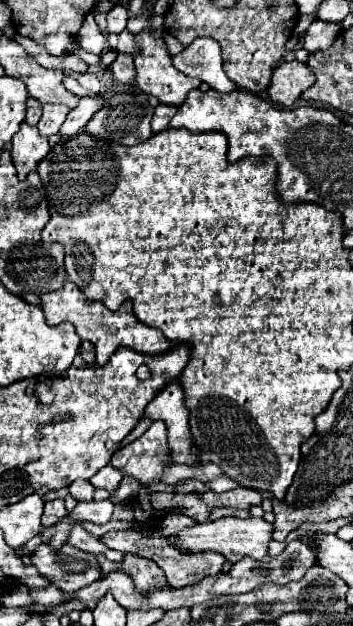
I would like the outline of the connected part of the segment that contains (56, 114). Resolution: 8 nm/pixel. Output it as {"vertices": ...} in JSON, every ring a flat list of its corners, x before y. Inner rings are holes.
{"vertices":[[44,104,42,106,42,118,38,122,38,130,42,136,56,136,60,132,62,122,68,116,68,108,62,104]]}

